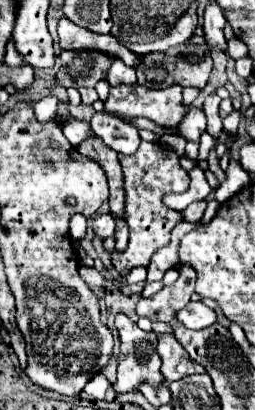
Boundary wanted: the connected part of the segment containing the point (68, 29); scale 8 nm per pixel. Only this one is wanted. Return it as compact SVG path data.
M60 19L58 23L58 37L60 37L60 47L68 51L98 51L98 53L108 53L110 57L122 59L128 67L136 67L140 63L140 57L132 53L130 49L124 49L112 35L100 35L92 33L88 29L80 29L68 19Z

